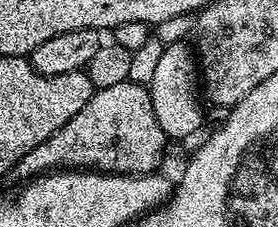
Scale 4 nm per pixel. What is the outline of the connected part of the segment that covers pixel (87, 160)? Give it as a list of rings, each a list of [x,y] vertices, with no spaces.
[[[128,79],[116,82],[116,86],[97,89],[92,98],[84,102],[84,110],[80,110],[80,114],[68,118],[52,138],[40,142],[36,150],[28,150],[28,154],[20,158],[16,176],[25,182],[58,169],[128,176],[154,174],[159,171],[158,163],[166,152],[166,143],[168,137],[158,121],[151,89]]]

